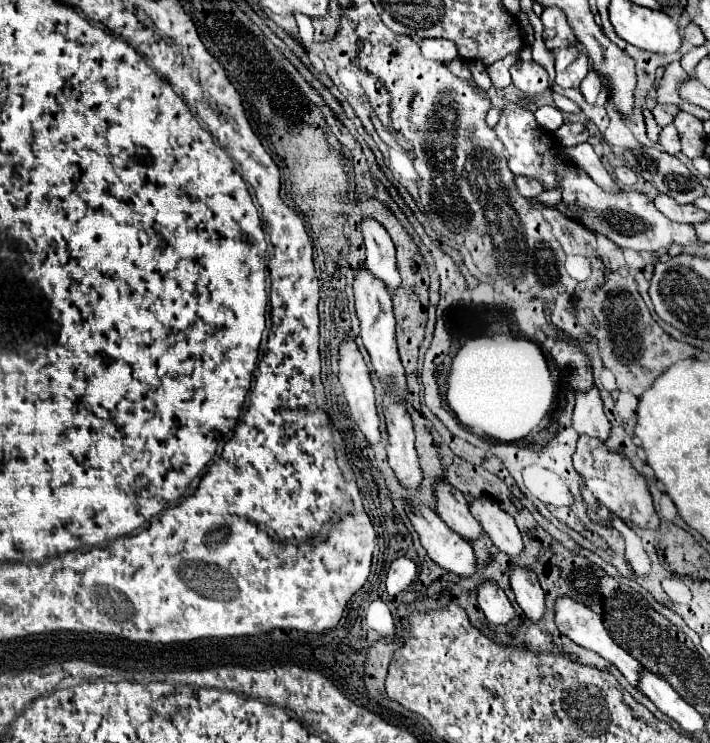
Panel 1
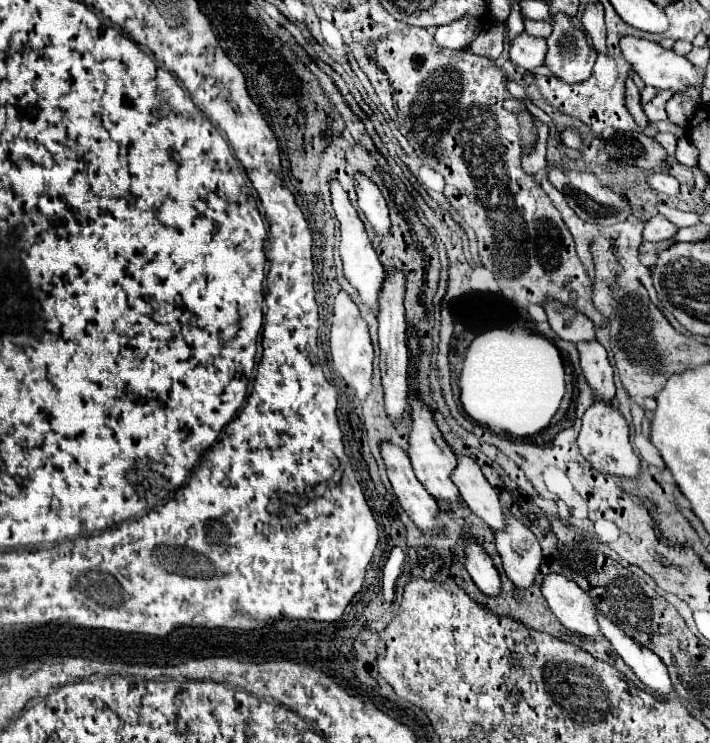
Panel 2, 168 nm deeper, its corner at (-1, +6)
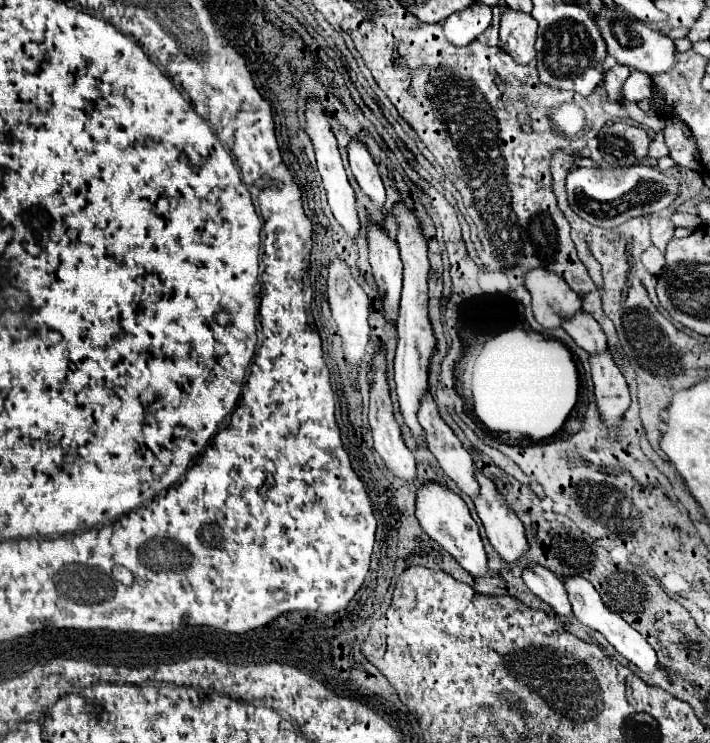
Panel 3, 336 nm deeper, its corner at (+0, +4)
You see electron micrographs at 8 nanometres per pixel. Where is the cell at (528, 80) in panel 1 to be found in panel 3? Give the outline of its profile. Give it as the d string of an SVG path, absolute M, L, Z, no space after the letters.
M505 10L501 18L501 42L503 50L519 64L529 64L535 60L535 34L537 22L523 12Z

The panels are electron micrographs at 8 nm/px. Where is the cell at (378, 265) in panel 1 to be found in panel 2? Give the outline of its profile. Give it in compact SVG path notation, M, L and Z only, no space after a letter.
M362 172L354 174L354 186L358 192L358 206L368 218L368 222L374 226L378 236L386 236L390 228L390 218L388 218L388 206L386 198L382 196L380 188Z

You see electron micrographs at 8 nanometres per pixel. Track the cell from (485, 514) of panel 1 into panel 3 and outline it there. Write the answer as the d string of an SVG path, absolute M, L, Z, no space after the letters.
M431 394L425 398L425 402L419 408L419 422L425 428L427 446L431 454L441 464L443 472L459 486L461 492L465 492L469 498L479 496L479 484L475 480L475 464L471 454L461 446L459 438L453 434L453 430L441 420L437 406L431 398Z

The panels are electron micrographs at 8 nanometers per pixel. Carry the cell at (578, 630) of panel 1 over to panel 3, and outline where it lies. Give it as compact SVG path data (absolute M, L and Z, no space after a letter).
M531 564L523 572L523 582L527 584L527 588L535 596L539 596L543 602L547 602L559 616L573 618L573 608L569 604L565 584L551 570L547 570L547 568L539 566L539 564Z

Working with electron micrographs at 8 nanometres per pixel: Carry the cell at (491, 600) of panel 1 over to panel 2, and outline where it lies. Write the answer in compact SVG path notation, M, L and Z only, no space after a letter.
M468 536L468 542L464 546L466 554L466 570L472 576L474 584L486 594L486 596L498 596L500 594L500 576L492 562L492 558L486 554L486 550Z

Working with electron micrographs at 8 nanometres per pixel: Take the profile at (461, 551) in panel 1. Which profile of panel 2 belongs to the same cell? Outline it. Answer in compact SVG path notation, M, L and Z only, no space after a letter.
M380 442L380 454L384 458L386 474L392 482L392 488L406 514L424 532L440 534L444 524L438 520L438 504L416 478L408 454L392 442Z

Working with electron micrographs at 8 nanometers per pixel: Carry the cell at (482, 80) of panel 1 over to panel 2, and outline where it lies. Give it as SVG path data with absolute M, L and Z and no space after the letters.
M492 22L470 44L470 50L476 52L476 54L486 56L490 60L496 60L502 54L502 46L504 46L504 24L502 22Z

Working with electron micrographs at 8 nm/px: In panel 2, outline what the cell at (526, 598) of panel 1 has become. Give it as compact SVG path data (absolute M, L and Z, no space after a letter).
M504 516L504 530L494 530L496 550L502 556L506 576L518 586L528 588L540 568L542 552L538 538L514 516Z

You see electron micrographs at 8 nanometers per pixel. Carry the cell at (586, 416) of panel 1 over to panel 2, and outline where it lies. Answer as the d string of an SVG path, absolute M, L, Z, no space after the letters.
M590 340L590 342L578 342L576 348L580 352L580 366L584 370L590 388L596 392L596 398L606 402L612 400L614 398L612 366L608 362L604 346L598 340Z

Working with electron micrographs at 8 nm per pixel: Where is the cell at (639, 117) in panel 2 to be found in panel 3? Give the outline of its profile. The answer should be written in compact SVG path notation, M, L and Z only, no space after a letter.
M615 66L613 70L607 72L607 76L605 76L605 90L607 90L609 100L613 104L621 104L621 100L625 98L623 96L623 82L627 80L629 72L631 70L625 68L625 66Z

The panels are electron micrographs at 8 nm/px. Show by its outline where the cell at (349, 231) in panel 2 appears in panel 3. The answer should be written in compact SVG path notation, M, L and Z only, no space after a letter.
M317 98L309 100L307 104L307 134L311 136L311 142L313 142L313 148L315 148L315 156L317 156L317 168L319 168L319 174L323 178L323 186L325 186L325 192L327 192L327 200L329 200L329 208L335 216L335 220L341 224L341 228L345 230L347 238L349 240L355 240L359 236L359 216L357 216L357 208L355 208L355 192L347 180L347 174L345 174L345 168L341 164L341 156L339 156L339 150L337 150L337 140L329 128L329 122L325 118L325 112L323 112L323 106Z

